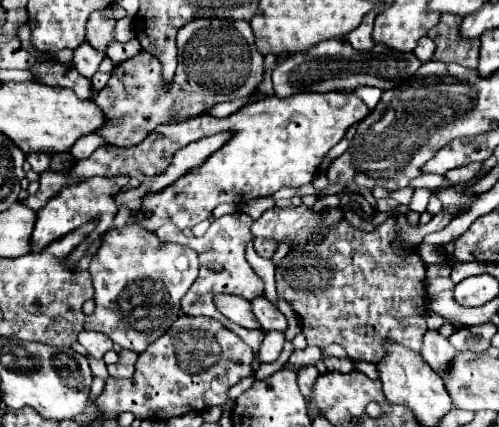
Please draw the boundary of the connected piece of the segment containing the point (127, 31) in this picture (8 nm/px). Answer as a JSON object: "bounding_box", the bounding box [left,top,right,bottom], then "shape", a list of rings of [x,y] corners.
{"bounding_box":[114,16,136,43],"shape":[[[126,16],[125,18],[118,20],[114,27],[114,41],[120,41],[120,43],[126,43],[134,39],[136,31],[134,31],[134,18]]]}

